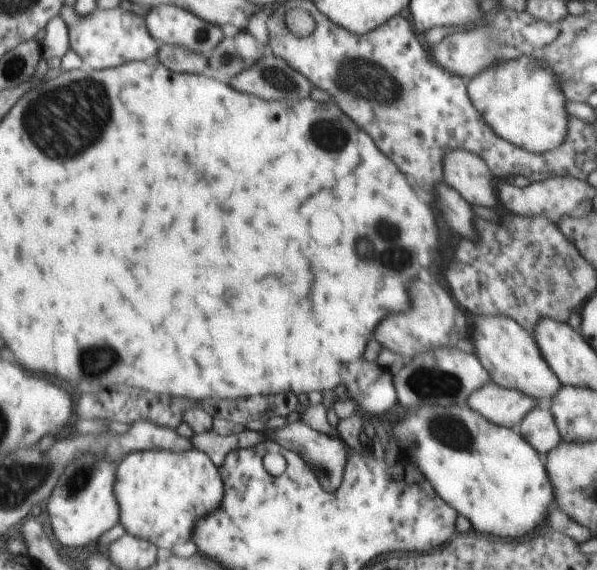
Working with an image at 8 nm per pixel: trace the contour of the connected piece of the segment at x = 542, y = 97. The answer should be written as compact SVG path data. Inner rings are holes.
M520 57L510 62L502 62L495 69L483 73L477 79L467 81L469 87L468 96L474 108L482 115L486 123L502 140L509 142L515 147L531 153L545 153L559 147L568 132L568 115L565 109L567 101L564 93L558 85L558 78L541 62L532 57Z

